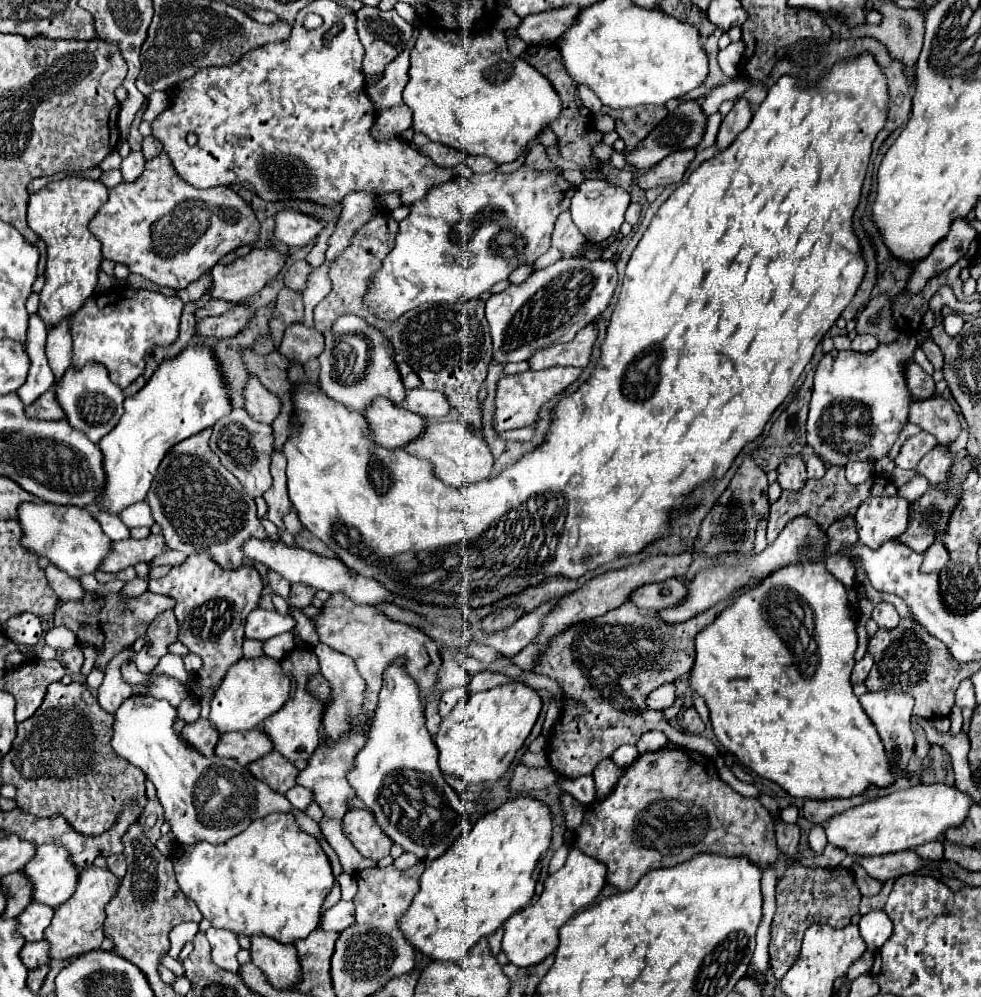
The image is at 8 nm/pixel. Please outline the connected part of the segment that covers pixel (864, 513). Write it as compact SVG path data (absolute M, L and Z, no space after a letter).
M898 493L892 497L870 497L856 511L858 541L880 547L886 539L896 539L908 525L908 501Z

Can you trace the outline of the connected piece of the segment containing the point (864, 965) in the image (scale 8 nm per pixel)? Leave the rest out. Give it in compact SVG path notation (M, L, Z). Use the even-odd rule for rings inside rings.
M866 951L866 955L850 967L850 981L852 981L854 977L862 975L862 973L868 973L868 971L870 971L870 967L872 967L872 961L874 961L874 955L872 955L870 951Z

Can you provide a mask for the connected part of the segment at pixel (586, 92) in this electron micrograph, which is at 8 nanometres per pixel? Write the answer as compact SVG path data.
M578 87L578 89L580 89L580 97L582 97L584 105L586 105L592 113L598 113L598 111L602 109L602 101L600 101L594 93L590 93L590 89L586 89L586 87Z

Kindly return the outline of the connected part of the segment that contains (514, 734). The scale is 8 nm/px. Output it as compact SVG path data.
M506 683L482 693L460 699L454 711L442 719L440 731L434 739L440 755L442 773L464 779L468 785L500 779L510 767L516 751L530 735L542 709L542 697L520 683Z

